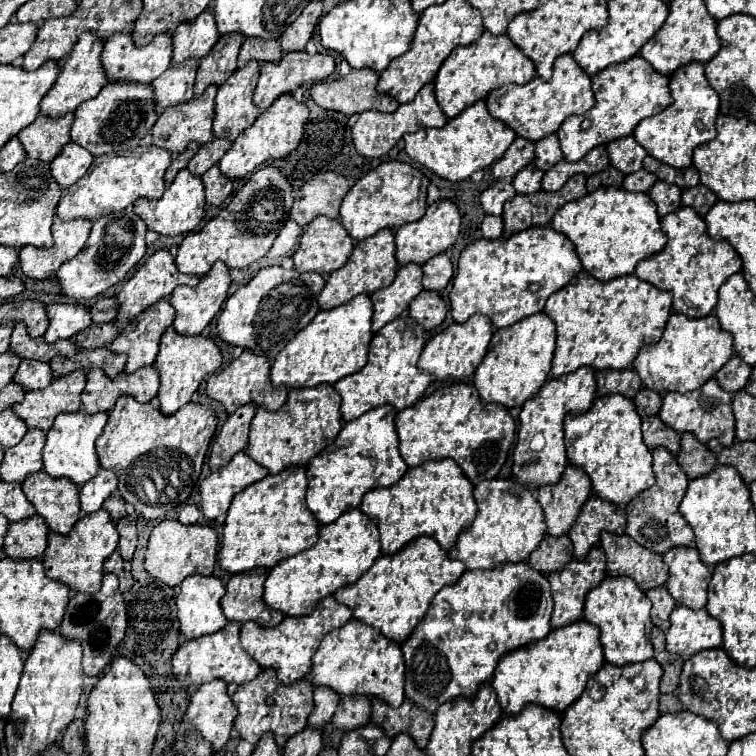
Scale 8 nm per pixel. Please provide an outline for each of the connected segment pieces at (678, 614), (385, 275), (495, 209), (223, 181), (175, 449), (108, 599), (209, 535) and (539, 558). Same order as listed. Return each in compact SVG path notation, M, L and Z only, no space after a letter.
M676 606L670 614L670 630L666 632L666 650L688 660L692 654L722 646L722 628L704 608L692 610Z
M390 228L376 232L370 238L364 238L360 242L356 242L354 252L350 254L350 258L346 260L346 264L342 268L338 268L334 274L330 274L318 302L322 310L330 310L336 304L344 304L348 300L352 300L354 296L366 292L372 294L378 288L384 288L386 284L392 284L394 276L396 276L396 268L398 268L398 260L396 260L396 244L394 244L394 232Z
M504 178L504 180L496 180L492 186L488 186L482 196L480 196L480 202L482 202L482 208L486 214L502 214L502 206L506 200L514 198L516 196L516 190L512 186L512 180L510 178Z
M214 164L214 168L210 168L208 172L202 174L202 182L206 186L206 202L208 204L220 206L232 194L232 180L228 180L228 176L224 176L220 172L218 164Z
M134 396L116 400L106 430L96 442L96 452L100 466L116 472L120 496L146 520L164 518L190 496L216 432L214 426L208 426L210 414L210 408L194 402L166 416L152 402L138 402Z
M108 572L102 578L102 588L96 594L76 594L70 598L66 606L66 614L60 624L60 632L66 638L80 638L84 646L84 674L96 676L104 670L104 666L110 662L114 656L116 646L122 642L124 632L128 626L128 616L126 616L126 604L122 598L122 592L118 590L118 578Z
M162 520L154 526L146 550L146 570L166 586L178 586L190 574L212 574L218 554L218 532L212 526L182 524L178 520Z
M546 534L540 546L530 554L528 562L540 572L556 572L558 568L564 568L570 558L574 558L572 540L566 534L558 538Z

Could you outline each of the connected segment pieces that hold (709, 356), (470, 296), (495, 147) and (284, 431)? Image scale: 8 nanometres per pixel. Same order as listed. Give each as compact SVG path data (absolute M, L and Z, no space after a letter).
M672 312L666 324L662 338L654 344L642 346L634 370L642 378L642 384L656 392L690 392L698 390L708 378L712 378L734 354L730 334L720 328L718 318L708 314L704 318L688 318L678 312Z
M532 226L510 238L480 238L468 244L460 254L450 290L452 318L464 322L472 314L484 314L496 328L504 328L542 312L548 296L566 286L566 282L580 270L582 264L574 244L552 226Z
M478 100L462 110L456 118L450 118L442 128L422 128L418 132L406 134L404 150L412 160L424 164L440 178L458 182L470 178L472 172L490 166L506 152L514 138L514 130L510 130L508 124L504 124L502 120L494 120L486 108L486 102Z
M320 384L314 388L292 388L288 392L286 404L280 410L256 410L256 416L250 424L246 454L264 468L268 468L270 474L278 474L292 464L306 466L310 458L322 452L322 448L326 448L330 442L334 442L340 428L340 394L334 390L334 386Z

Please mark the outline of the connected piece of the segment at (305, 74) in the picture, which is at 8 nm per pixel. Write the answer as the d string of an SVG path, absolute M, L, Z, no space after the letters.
M300 50L300 52L286 52L282 56L280 62L264 62L262 68L260 68L260 80L258 80L258 86L256 86L256 92L254 92L254 102L260 110L268 108L280 94L284 92L294 92L298 86L306 84L306 82L320 82L320 80L326 80L328 76L332 76L336 68L336 62L330 54L326 52L316 52L316 54L308 54L306 50Z

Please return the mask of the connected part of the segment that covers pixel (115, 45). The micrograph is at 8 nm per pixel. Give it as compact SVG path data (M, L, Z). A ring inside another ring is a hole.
M118 32L110 36L104 44L102 66L108 74L108 80L134 80L134 82L152 82L156 80L172 62L172 34L160 32L146 46L136 46L132 32Z

